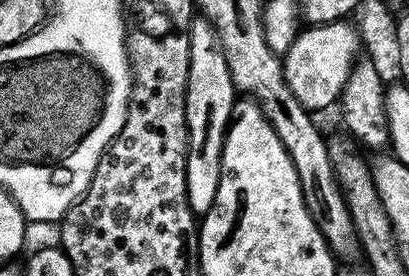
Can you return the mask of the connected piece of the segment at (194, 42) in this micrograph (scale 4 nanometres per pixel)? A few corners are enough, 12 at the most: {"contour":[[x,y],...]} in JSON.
{"contour":[[189,28],[189,209],[215,202],[235,89],[217,31]]}

